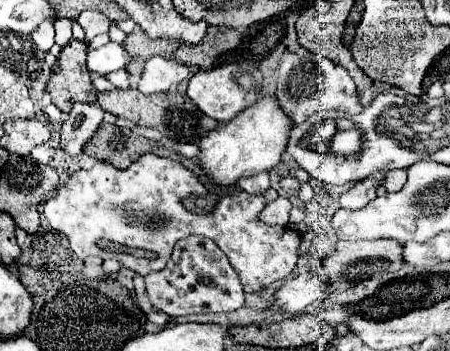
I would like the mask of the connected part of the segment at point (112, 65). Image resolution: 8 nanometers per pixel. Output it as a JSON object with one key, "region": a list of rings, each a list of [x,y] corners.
{"region":[[[107,43],[103,47],[89,49],[89,53],[87,53],[89,71],[99,73],[99,75],[107,75],[111,71],[125,69],[125,65],[127,65],[125,49],[123,49],[123,45],[117,45],[117,43]]]}

